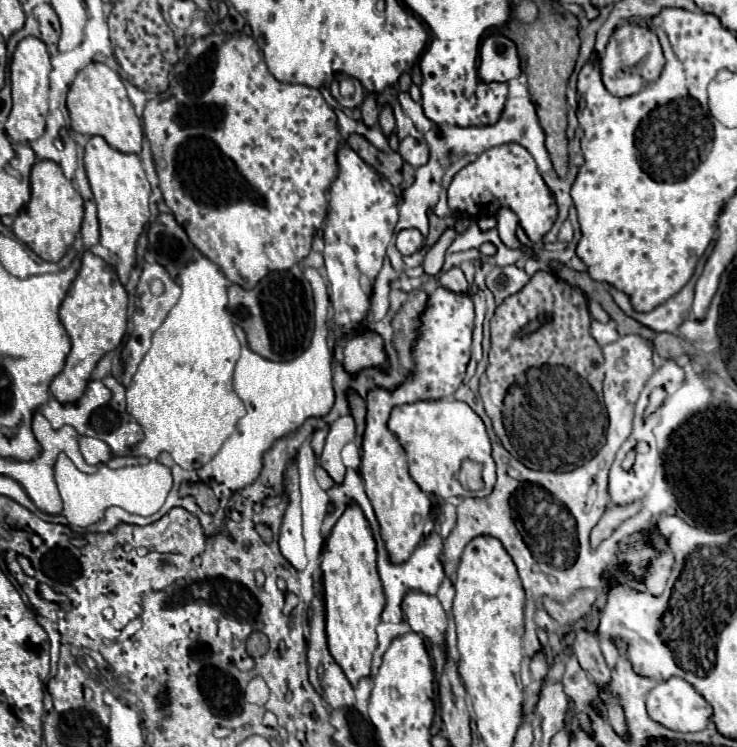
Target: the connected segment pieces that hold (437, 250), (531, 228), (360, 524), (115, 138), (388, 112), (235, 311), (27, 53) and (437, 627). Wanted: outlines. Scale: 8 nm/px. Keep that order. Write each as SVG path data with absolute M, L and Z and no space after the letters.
M445 231L441 235L441 239L427 251L425 261L423 261L423 271L431 277L435 277L437 273L441 273L443 269L443 261L445 261L445 251L451 245L451 241L455 239L455 231Z
M501 145L487 149L475 163L463 167L449 185L449 207L453 215L465 213L475 219L493 217L495 207L509 207L519 217L519 225L525 229L531 243L541 243L543 235L553 227L557 219L557 203L547 183L543 181L531 153L521 145Z
M353 501L331 529L323 549L323 597L327 619L327 641L333 659L339 663L351 685L371 671L371 655L377 647L375 627L381 623L385 595L377 573L377 545L369 521Z
M89 63L83 67L67 93L67 109L71 115L73 131L83 135L101 135L109 145L125 153L139 153L141 151L141 121L133 113L133 105L129 103L125 85L117 71L103 63Z
M383 105L383 107L381 107L379 125L381 125L381 129L383 129L385 135L391 135L391 133L393 133L393 129L395 129L395 117L393 117L391 105Z
M279 271L263 277L257 287L245 291L239 285L229 285L227 309L237 325L247 333L249 347L265 359L289 361L301 355L313 335L313 295L311 285L293 275L293 271Z
M25 37L19 41L9 67L11 77L11 91L13 91L13 109L9 113L9 119L5 123L5 133L15 143L27 143L35 141L45 131L45 119L49 113L49 73L51 73L51 61L49 53L45 49L43 41L37 41L37 37Z
M407 591L401 603L407 623L411 631L423 633L431 643L437 643L441 649L447 647L447 615L435 595L427 595L421 591Z

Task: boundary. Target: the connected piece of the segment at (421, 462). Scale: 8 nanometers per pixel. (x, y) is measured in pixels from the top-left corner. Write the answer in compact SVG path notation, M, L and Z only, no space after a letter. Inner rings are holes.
M419 401L413 405L399 405L391 411L389 429L397 435L409 459L409 475L425 491L447 497L487 497L495 487L495 461L491 457L491 441L481 417L461 401ZM463 459L483 465L485 487L481 491L467 491L457 481L457 471Z

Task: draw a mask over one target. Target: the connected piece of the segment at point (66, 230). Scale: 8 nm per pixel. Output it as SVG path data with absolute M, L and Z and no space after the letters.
M37 161L31 169L31 199L15 215L11 231L35 255L39 255L45 261L57 263L65 255L67 247L73 243L75 235L79 233L81 217L83 199L77 193L75 185L69 179L65 179L61 167L53 161Z

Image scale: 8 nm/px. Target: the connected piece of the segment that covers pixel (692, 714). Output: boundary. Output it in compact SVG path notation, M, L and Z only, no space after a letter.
M671 677L649 691L647 713L673 731L703 731L713 717L711 705L681 677Z

